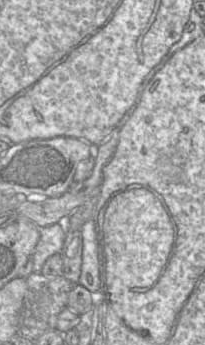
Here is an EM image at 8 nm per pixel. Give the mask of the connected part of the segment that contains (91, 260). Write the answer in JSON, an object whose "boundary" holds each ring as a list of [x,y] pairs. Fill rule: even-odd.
{"boundary":[[[92,220],[80,227],[82,238],[82,265],[78,284],[93,294],[100,286],[99,253],[95,225]]]}

